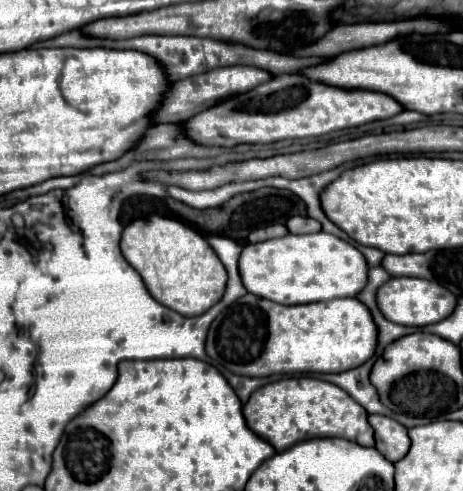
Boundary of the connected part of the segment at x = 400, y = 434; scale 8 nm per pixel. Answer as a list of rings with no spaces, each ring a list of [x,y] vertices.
[[[380,414],[368,416],[368,422],[374,428],[376,450],[390,462],[402,460],[410,448],[408,430],[402,428],[402,424],[398,424],[396,420]]]

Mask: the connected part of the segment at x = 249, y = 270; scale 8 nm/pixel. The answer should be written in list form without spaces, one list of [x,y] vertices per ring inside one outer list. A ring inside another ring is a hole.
[[[326,232],[302,234],[302,236],[286,234],[282,238],[272,238],[272,240],[264,240],[258,244],[246,244],[238,258],[238,272],[240,272],[244,288],[250,294],[272,300],[276,304],[286,304],[286,306],[356,296],[366,286],[366,280],[368,280],[366,258],[352,244]]]

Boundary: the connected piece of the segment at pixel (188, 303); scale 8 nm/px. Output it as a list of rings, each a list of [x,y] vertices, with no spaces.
[[[152,216],[148,220],[134,220],[130,222],[120,238],[120,250],[126,258],[126,262],[142,276],[148,292],[170,310],[182,314],[182,316],[200,316],[208,308],[214,306],[222,298],[222,292],[226,290],[226,270],[222,268],[222,262],[218,256],[214,256],[214,250],[208,248],[208,242],[194,232],[184,222],[164,218],[164,216]]]

